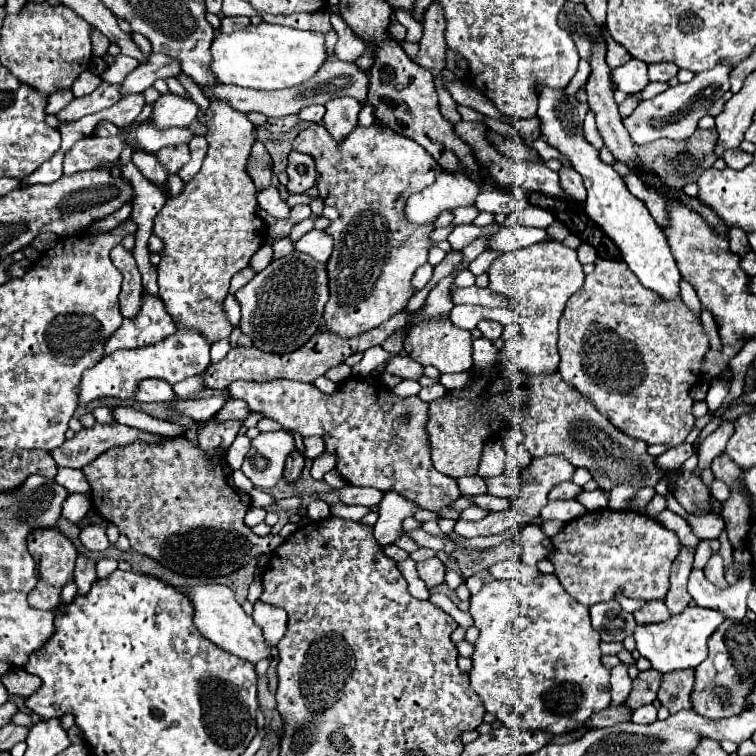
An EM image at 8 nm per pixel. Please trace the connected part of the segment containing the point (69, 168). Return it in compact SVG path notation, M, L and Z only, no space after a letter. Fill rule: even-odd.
M121 134L115 138L101 138L101 136L85 136L79 140L71 150L65 152L63 158L63 174L71 176L83 170L95 170L101 164L113 162L119 158L123 150Z

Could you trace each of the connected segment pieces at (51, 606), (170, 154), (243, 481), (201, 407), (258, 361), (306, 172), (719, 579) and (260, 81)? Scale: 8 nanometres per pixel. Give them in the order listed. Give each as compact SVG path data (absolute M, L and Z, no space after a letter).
M57 528L35 530L33 534L27 536L27 548L29 548L29 552L31 552L31 555L36 561L38 575L37 586L27 596L27 602L29 602L31 608L55 610L59 606L59 602L61 602L61 598L59 598L61 588L73 578L73 566L75 566L77 550L71 544L71 540L67 540Z
M175 144L175 146L165 146L163 150L155 152L157 162L161 162L167 170L167 174L177 174L189 160L191 160L191 152L187 144Z
M234 470L232 474L232 478L235 486L244 492L250 493L253 489L252 482L241 472L241 470Z
M223 392L223 394L199 398L199 400L183 400L183 402L177 400L173 404L171 412L173 414L187 414L187 416L195 418L197 422L205 422L205 420L211 420L231 398L233 396L229 392Z
M399 312L393 318L389 318L389 322L379 324L377 328L371 328L363 334L357 334L353 338L341 338L337 334L333 334L327 328L321 328L313 334L313 338L303 344L299 350L289 352L289 354L267 354L261 352L255 346L235 346L223 360L211 364L205 374L203 374L203 386L211 388L211 390L225 390L231 382L235 380L255 380L255 382L265 382L265 380L275 380L275 378L289 378L289 380L299 380L299 382L313 382L315 378L323 376L329 368L345 362L351 354L355 352L365 352L371 346L383 344L387 340L389 334L393 334L395 330L399 330L411 314Z
M291 152L287 174L289 174L289 182L285 188L289 194L305 194L317 182L315 162L311 160L311 156L301 152Z
M713 554L709 558L709 562L705 564L703 572L711 572L711 580L713 580L713 584L719 584L719 588L727 586L725 578L723 578L723 560L719 558L719 554Z
M261 22L259 26L251 24L233 34L215 36L211 44L211 58L213 58L211 72L221 84L235 84L235 86L257 88L257 90L279 90L279 88L289 88L307 82L319 70L319 66L323 66L323 62L327 60L327 52L325 52L325 36L319 32L303 32L287 26Z

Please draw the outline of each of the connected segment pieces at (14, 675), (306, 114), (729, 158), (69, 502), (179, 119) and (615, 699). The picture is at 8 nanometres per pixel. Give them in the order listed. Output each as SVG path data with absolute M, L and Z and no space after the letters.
M13 668L7 674L3 674L1 682L3 682L3 686L7 688L9 694L15 694L15 696L21 696L21 698L31 696L31 692L35 692L39 688L39 678L27 674L21 668Z
M313 104L313 106L307 106L303 112L299 112L299 120L303 120L303 122L321 122L323 114L325 114L325 106Z
M733 148L733 150L727 150L725 154L723 154L723 160L725 160L725 164L729 166L729 168L735 168L735 170L741 170L741 168L745 168L747 164L751 164L751 154L747 154L747 152L743 152L741 148Z
M69 494L63 502L63 510L61 514L67 518L67 520L78 524L87 514L91 508L91 502L89 496L85 494Z
M165 94L165 96L159 96L159 100L153 104L153 112L149 118L151 122L155 122L159 130L175 128L175 126L187 128L195 120L197 110L199 108L195 102L175 94Z
M617 664L611 668L611 704L619 706L631 692L631 678L627 674L627 664Z

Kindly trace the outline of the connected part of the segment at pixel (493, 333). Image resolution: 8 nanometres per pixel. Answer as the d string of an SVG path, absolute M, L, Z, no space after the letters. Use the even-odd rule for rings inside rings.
M483 320L483 322L479 322L477 328L479 328L479 330L483 332L483 336L489 338L489 340L497 340L497 338L501 338L501 332L503 332L503 326L501 326L499 322L491 322L491 320Z

